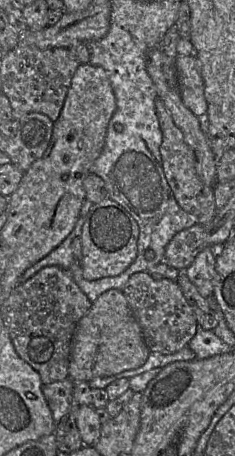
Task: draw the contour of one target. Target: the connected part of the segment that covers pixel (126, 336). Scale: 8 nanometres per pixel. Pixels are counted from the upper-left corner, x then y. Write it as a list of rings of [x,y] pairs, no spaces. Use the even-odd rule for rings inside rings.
[[[120,289],[102,293],[79,320],[73,338],[68,368],[74,382],[89,382],[143,366],[150,354],[141,327]]]

